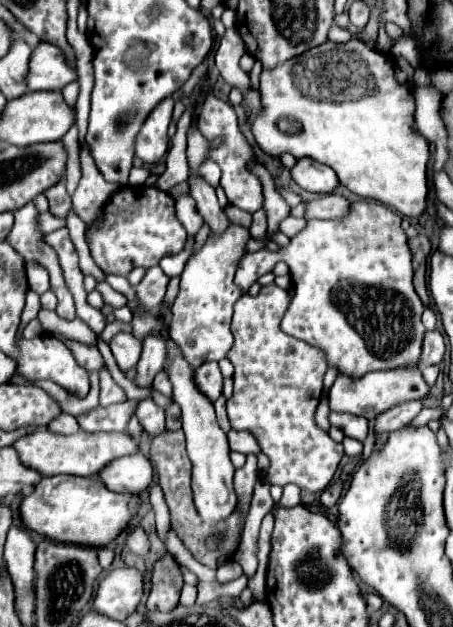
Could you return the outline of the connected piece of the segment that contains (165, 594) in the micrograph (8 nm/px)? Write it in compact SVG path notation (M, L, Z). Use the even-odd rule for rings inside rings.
M171 553L159 559L151 571L151 593L147 599L147 609L169 611L179 603L179 593L183 587L181 567Z

